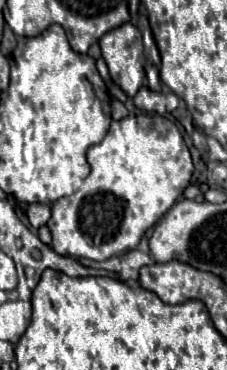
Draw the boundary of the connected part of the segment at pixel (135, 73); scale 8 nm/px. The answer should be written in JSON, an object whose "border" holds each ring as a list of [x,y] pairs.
{"border":[[[122,23],[104,33],[98,45],[112,81],[120,85],[128,97],[136,95],[140,85],[144,85],[144,45],[140,31],[132,23]]]}

